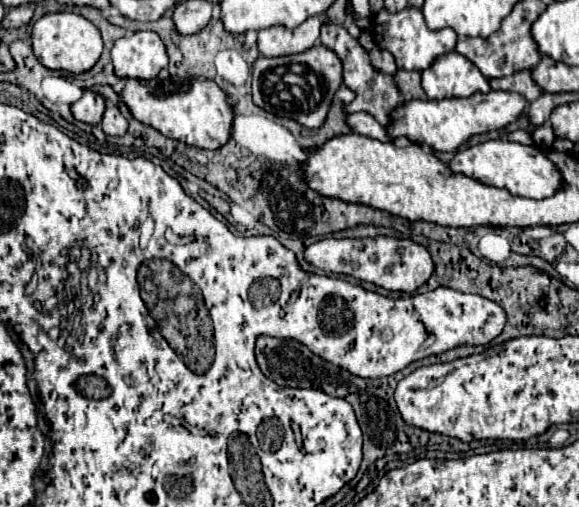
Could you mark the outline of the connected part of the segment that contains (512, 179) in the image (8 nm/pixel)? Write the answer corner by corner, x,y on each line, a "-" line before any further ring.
501,139
479,143
475,147
457,151
449,167
453,173
463,173
485,185
507,189
511,195
521,195
531,199
551,197
561,187
561,177
555,165
545,157
545,153
539,147
525,147
519,143
501,141

